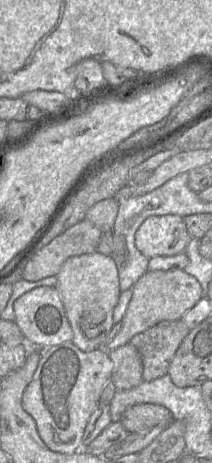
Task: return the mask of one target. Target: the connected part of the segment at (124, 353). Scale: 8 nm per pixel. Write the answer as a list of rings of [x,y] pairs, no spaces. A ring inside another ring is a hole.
[[[127,343],[108,353],[114,362],[111,379],[116,391],[130,390],[138,386],[142,381],[142,358],[138,349]]]

